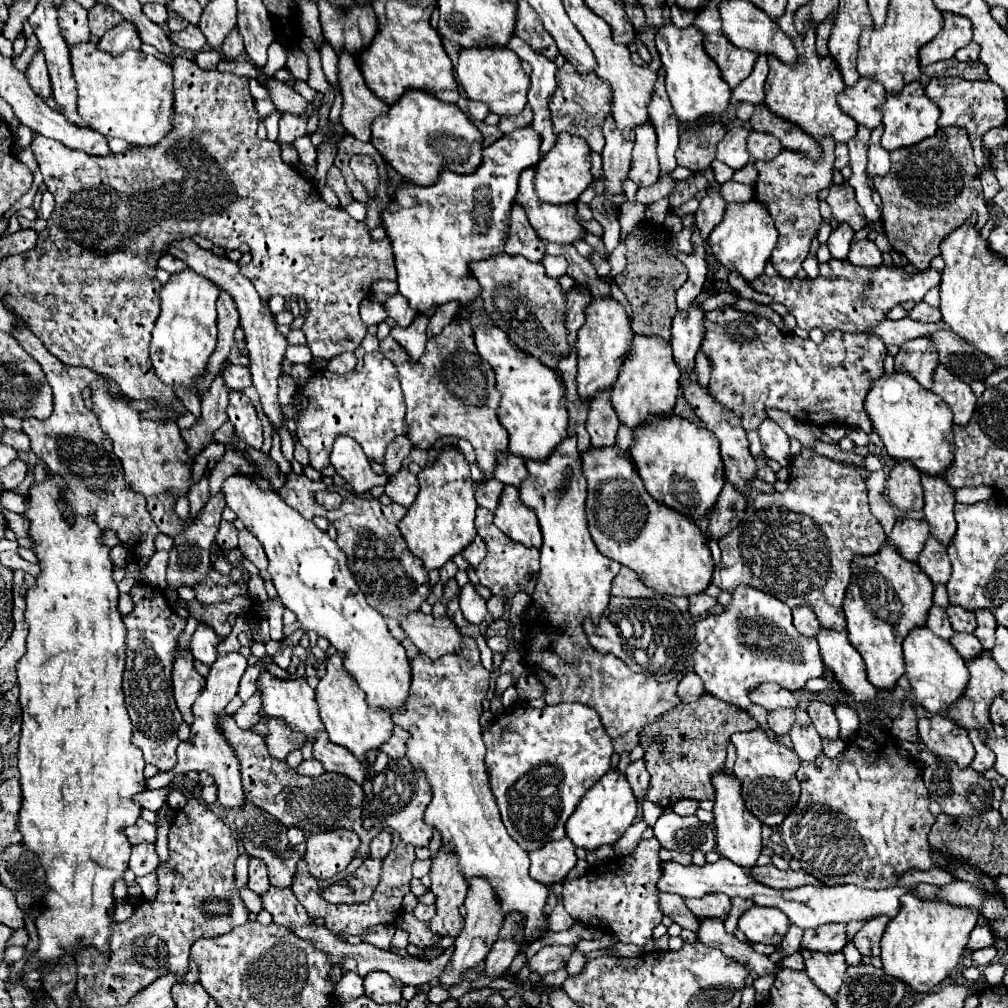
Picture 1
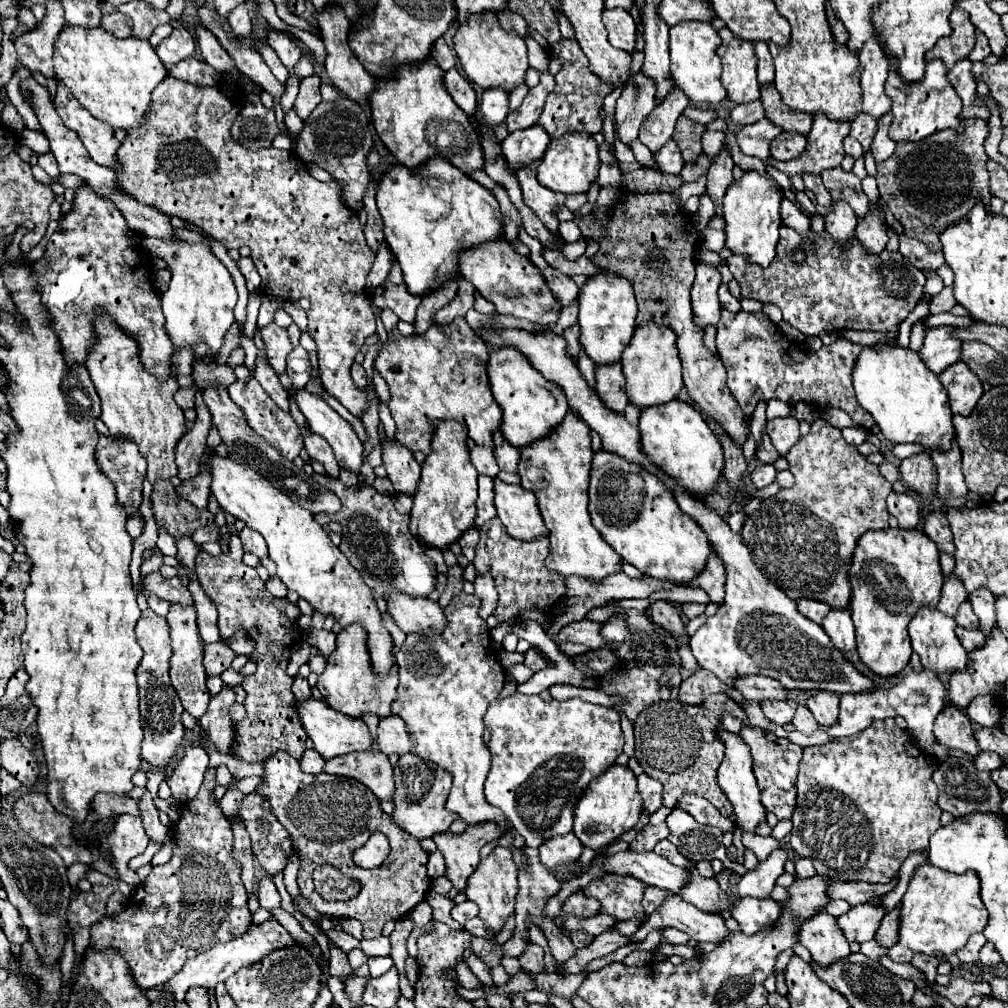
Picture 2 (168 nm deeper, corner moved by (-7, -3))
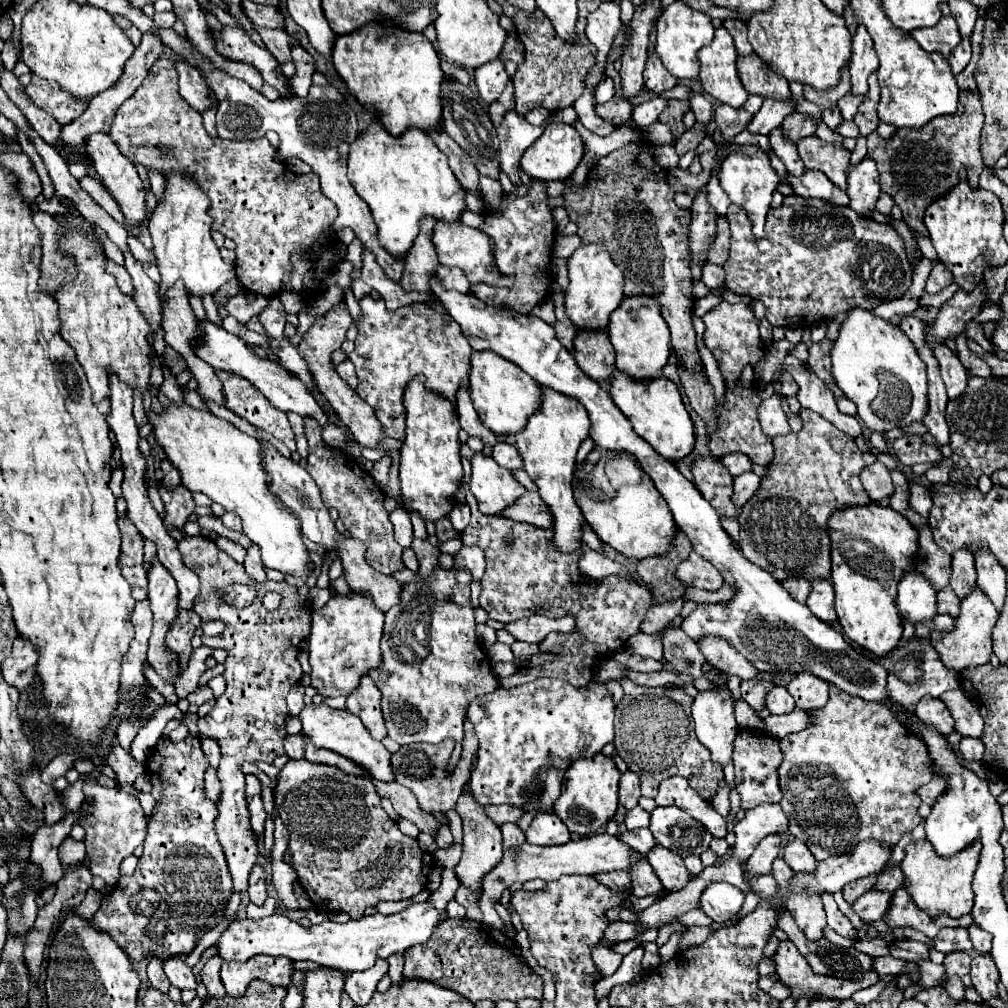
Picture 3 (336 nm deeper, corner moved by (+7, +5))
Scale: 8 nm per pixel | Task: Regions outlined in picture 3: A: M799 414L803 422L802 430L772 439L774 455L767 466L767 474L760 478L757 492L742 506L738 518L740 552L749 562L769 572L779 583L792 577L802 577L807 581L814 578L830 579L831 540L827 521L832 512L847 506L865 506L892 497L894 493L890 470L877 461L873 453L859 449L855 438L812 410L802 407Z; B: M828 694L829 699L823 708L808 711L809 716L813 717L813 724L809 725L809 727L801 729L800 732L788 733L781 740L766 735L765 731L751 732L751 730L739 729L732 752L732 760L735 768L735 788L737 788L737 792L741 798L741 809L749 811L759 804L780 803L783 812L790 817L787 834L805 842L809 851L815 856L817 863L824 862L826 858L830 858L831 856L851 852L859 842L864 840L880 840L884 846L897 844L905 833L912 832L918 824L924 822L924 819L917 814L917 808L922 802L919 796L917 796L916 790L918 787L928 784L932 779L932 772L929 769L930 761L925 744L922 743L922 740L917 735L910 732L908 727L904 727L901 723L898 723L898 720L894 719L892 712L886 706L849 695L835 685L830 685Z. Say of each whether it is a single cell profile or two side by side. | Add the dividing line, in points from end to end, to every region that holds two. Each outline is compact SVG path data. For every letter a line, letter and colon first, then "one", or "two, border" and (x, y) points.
A: two, border (876, 461), (874, 460), (863, 467), (859, 475), (860, 484), (872, 501)
B: two, border (779, 740), (781, 760), (777, 768), (777, 774), (781, 793), (780, 802)

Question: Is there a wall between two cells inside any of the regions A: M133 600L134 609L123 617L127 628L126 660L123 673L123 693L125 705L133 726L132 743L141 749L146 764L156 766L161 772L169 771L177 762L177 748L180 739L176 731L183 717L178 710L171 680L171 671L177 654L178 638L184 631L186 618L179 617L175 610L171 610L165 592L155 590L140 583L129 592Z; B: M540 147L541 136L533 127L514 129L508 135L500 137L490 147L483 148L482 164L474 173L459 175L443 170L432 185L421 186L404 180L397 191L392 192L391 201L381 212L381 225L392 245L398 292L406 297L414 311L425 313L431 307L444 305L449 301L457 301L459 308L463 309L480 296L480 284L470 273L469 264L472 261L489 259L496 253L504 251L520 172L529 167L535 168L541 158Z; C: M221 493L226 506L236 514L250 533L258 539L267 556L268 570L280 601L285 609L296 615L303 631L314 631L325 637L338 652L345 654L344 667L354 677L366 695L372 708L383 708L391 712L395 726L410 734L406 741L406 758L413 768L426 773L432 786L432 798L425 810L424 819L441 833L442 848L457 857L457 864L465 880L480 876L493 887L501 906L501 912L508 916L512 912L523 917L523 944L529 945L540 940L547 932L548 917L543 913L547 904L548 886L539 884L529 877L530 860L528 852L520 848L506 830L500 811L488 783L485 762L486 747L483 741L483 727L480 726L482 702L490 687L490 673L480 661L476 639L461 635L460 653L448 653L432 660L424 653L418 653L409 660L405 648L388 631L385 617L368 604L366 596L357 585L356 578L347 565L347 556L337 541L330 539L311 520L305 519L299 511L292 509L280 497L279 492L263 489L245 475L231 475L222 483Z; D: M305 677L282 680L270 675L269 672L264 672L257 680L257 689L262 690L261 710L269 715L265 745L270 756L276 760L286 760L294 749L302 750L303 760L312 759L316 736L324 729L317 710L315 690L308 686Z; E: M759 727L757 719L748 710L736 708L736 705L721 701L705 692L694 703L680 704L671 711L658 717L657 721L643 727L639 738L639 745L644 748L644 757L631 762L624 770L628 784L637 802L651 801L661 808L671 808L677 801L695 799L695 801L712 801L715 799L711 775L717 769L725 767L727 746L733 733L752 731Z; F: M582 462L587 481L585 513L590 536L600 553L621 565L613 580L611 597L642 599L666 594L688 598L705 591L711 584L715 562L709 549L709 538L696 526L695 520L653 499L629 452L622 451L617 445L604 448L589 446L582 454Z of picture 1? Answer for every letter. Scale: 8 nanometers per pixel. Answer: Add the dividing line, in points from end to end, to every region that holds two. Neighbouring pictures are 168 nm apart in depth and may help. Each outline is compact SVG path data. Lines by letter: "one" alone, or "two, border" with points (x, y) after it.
A: one
B: one
C: two, border (409, 660), (411, 680), (406, 702), (400, 710), (391, 712)
D: two, border (269, 717), (278, 717), (301, 732), (304, 735), (302, 749)
E: two, border (643, 759), (650, 778), (646, 799)
F: two, border (621, 566), (628, 566), (645, 585), (657, 593)

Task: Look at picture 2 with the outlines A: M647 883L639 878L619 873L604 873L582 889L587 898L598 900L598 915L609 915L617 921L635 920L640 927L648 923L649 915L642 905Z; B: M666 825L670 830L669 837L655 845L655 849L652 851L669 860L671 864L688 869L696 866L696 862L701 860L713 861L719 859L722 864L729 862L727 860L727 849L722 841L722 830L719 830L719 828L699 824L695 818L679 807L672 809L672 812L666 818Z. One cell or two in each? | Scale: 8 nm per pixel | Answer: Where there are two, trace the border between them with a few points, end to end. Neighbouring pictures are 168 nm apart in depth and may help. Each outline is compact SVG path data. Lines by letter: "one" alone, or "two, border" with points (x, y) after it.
A: one
B: two, border (666, 839), (680, 852), (695, 863)

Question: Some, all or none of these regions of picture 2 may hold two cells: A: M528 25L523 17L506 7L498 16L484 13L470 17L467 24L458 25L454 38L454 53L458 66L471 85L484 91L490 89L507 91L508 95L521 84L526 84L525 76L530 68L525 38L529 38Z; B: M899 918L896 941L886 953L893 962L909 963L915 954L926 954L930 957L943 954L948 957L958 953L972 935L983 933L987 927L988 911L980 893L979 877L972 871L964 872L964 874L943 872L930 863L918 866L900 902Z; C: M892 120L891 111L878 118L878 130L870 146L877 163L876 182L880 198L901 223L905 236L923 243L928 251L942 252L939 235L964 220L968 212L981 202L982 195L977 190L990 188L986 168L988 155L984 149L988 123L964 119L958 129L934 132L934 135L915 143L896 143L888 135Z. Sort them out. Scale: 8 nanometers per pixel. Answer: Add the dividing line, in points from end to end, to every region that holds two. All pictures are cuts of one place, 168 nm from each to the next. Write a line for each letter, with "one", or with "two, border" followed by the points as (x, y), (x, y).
A: two, border (497, 16), (498, 22), (507, 31), (512, 29), (523, 39)
B: one
C: two, border (896, 143), (891, 154), (884, 161), (877, 164)

